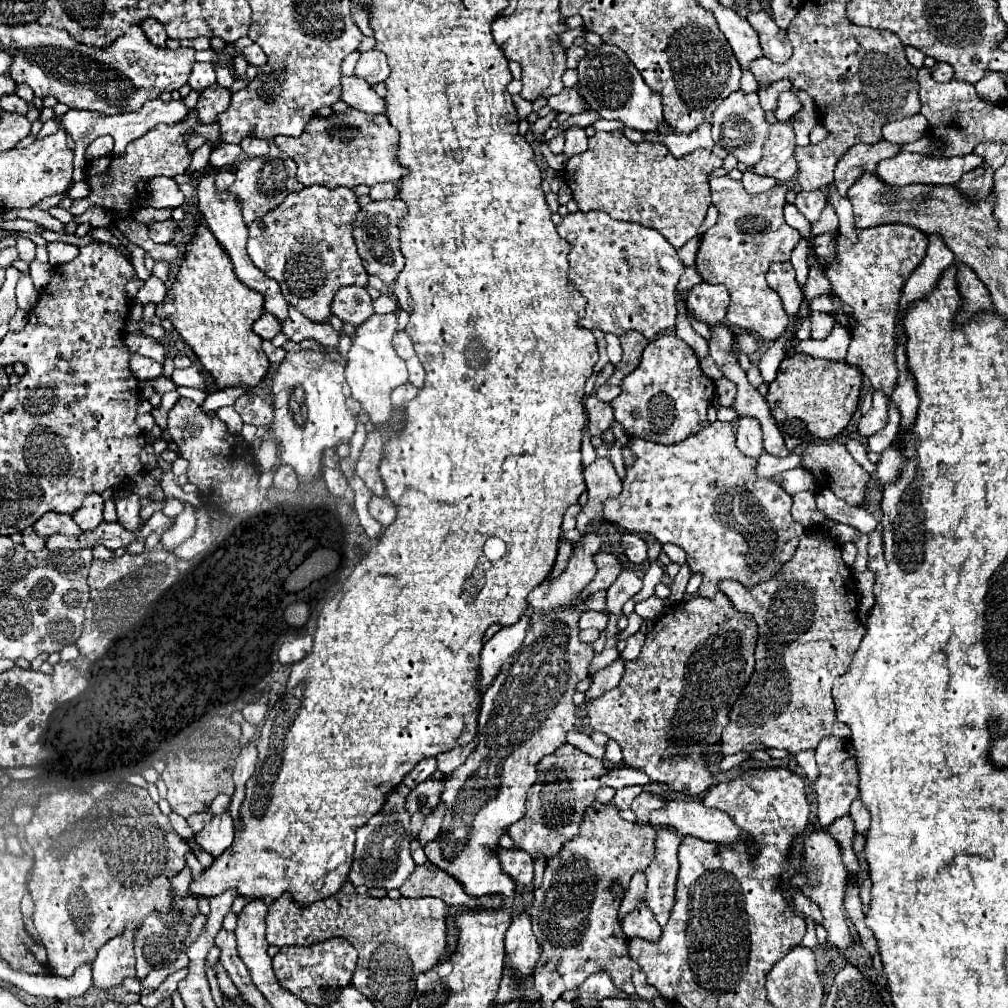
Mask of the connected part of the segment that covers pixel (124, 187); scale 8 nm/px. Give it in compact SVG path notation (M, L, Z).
M190 109L188 117L176 125L156 125L156 129L150 129L146 135L138 137L136 141L132 141L126 147L126 153L110 153L104 157L96 157L90 159L86 165L86 183L90 187L90 195L84 199L74 199L74 203L70 205L70 213L72 215L80 215L88 209L108 209L112 213L120 213L120 211L138 211L140 207L146 205L148 201L148 181L156 175L168 175L168 177L176 177L186 173L186 169L190 167L192 161L192 151L188 149L188 141L192 137L204 137L212 149L216 149L218 145L222 145L220 141L220 127L218 123L200 123L196 109Z

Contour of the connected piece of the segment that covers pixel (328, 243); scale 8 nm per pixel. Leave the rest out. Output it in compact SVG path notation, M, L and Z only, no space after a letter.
M312 185L300 193L290 193L272 213L248 225L248 255L252 263L276 279L284 299L310 321L330 323L332 297L340 287L368 287L370 275L360 261L356 239L352 237L358 211L358 197L352 189Z

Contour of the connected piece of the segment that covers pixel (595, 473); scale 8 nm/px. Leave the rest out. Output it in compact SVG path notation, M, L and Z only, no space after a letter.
M598 457L590 467L586 467L584 479L588 487L588 503L582 507L576 527L580 531L590 531L596 527L598 519L604 519L604 501L622 493L622 481L608 457Z

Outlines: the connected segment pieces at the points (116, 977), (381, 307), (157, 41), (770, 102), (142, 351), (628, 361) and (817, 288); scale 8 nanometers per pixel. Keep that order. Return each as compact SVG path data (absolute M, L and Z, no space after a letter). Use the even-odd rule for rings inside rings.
M128 925L124 935L108 941L96 955L92 965L92 987L110 991L118 987L124 977L136 975L136 957L134 957L134 943L132 943L134 927Z
M382 293L382 295L374 301L374 311L376 311L376 313L394 313L394 311L396 311L396 305L398 305L398 303L396 303L394 297Z
M148 19L148 21L142 21L140 27L144 29L144 33L148 35L148 39L150 39L154 45L166 47L166 37L168 37L168 35L164 33L164 25L160 25L160 21Z
M782 79L782 81L772 83L766 91L764 91L764 89L760 89L760 91L758 91L758 97L760 97L762 109L764 109L764 111L774 111L774 109L778 107L778 97L780 97L780 93L790 91L790 87L792 87L792 83Z
M127 334L124 336L124 343L130 347L130 353L138 353L138 355L144 355L144 357L150 357L158 363L164 363L164 347L160 343L156 343L154 339L150 337L132 337Z
M636 331L624 333L624 335L620 337L620 343L622 343L624 355L622 355L620 363L614 365L614 375L608 379L610 385L620 385L622 379L624 379L628 373L632 373L632 371L636 369L642 351L644 351L644 347L648 345L646 337L644 337L642 333L636 333Z
M818 263L810 265L810 271L808 271L808 281L804 283L802 287L804 291L804 299L808 299L808 303L818 297L818 295L830 295L832 293L832 287L830 287L830 281L828 277L824 277L824 271Z

